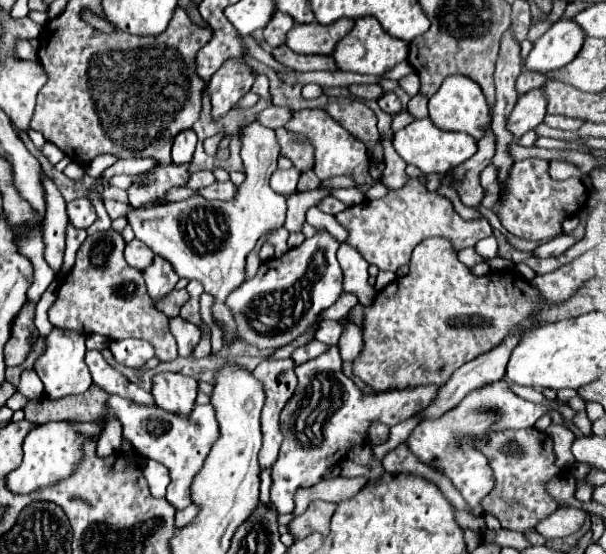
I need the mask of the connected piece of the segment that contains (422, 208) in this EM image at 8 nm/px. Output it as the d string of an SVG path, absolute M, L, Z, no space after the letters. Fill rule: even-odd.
M410 181L398 191L390 191L386 197L376 201L364 201L360 205L348 207L336 215L336 221L348 231L346 243L358 249L368 263L374 263L378 269L396 271L402 265L408 265L412 249L430 237L444 237L452 243L452 249L458 253L466 247L474 247L480 239L492 235L492 227L486 219L464 221L452 207L452 203L438 193L428 193L426 187L418 181Z

